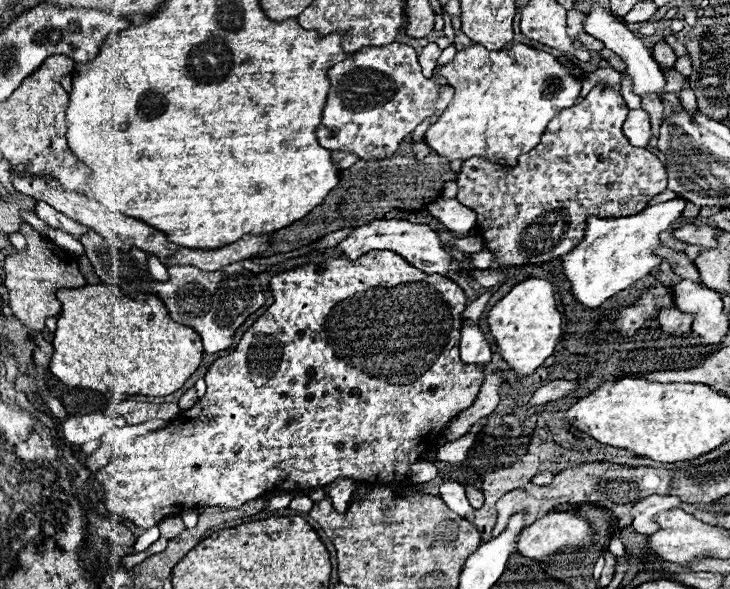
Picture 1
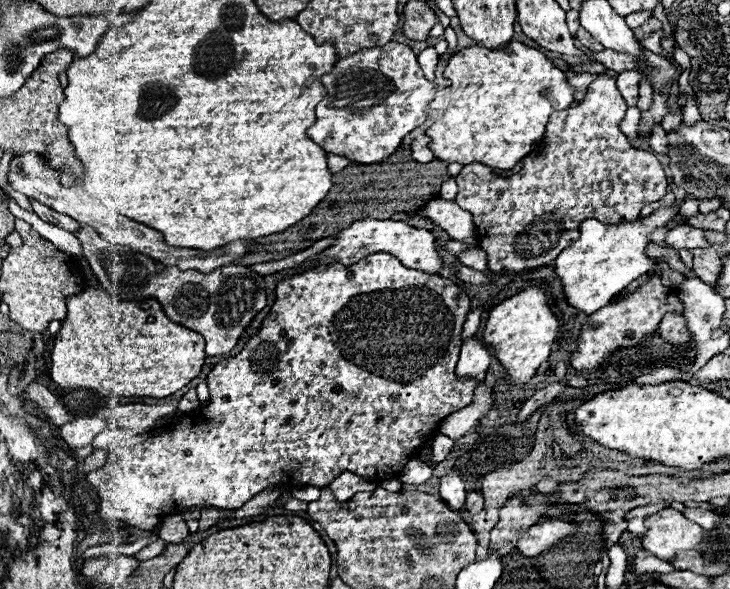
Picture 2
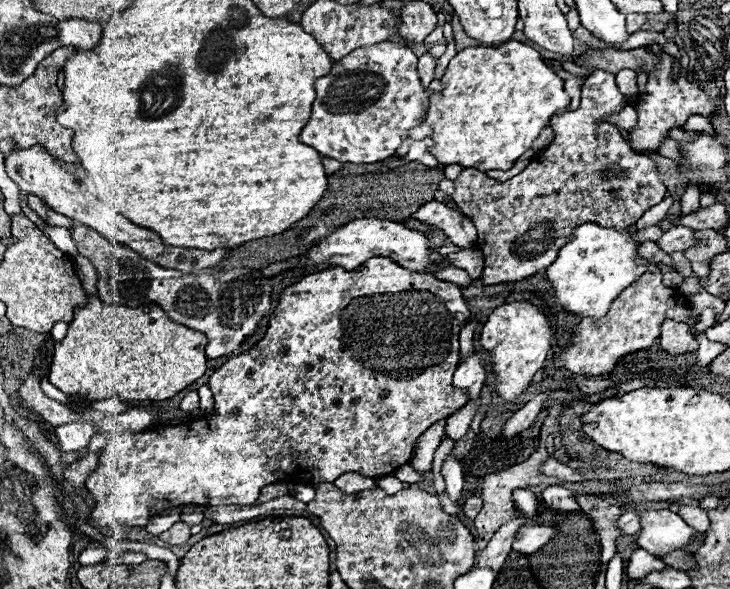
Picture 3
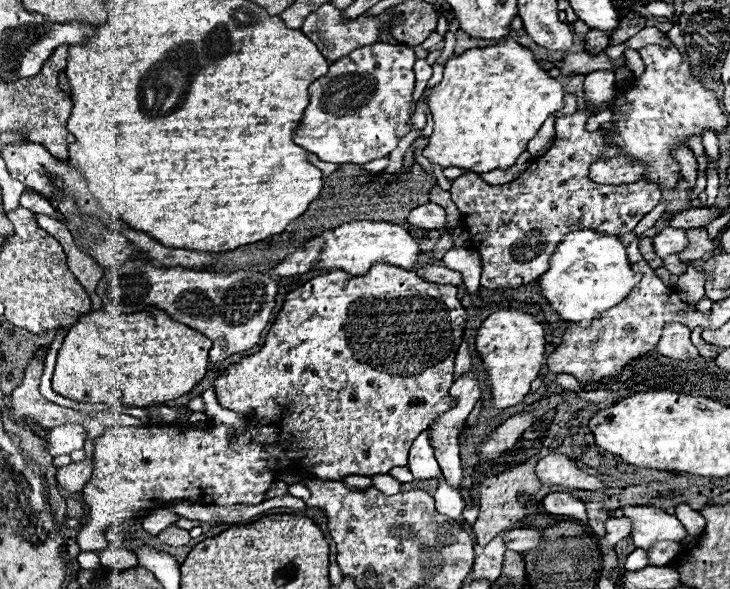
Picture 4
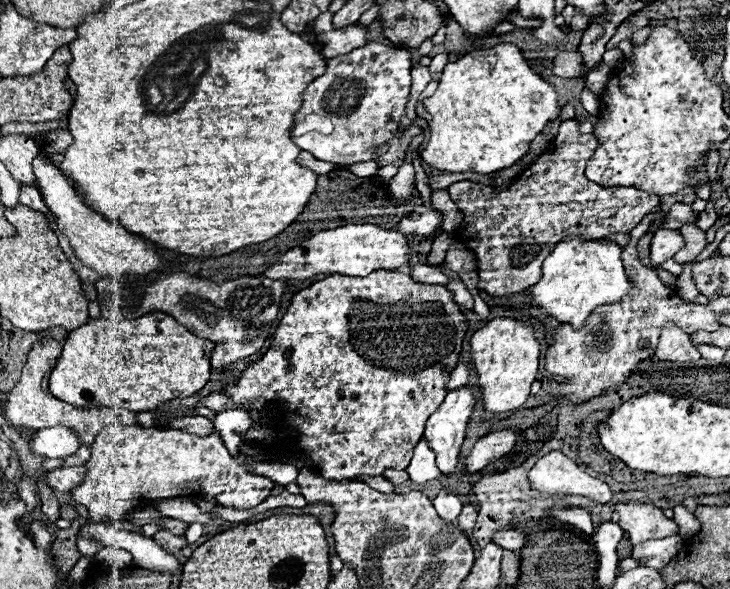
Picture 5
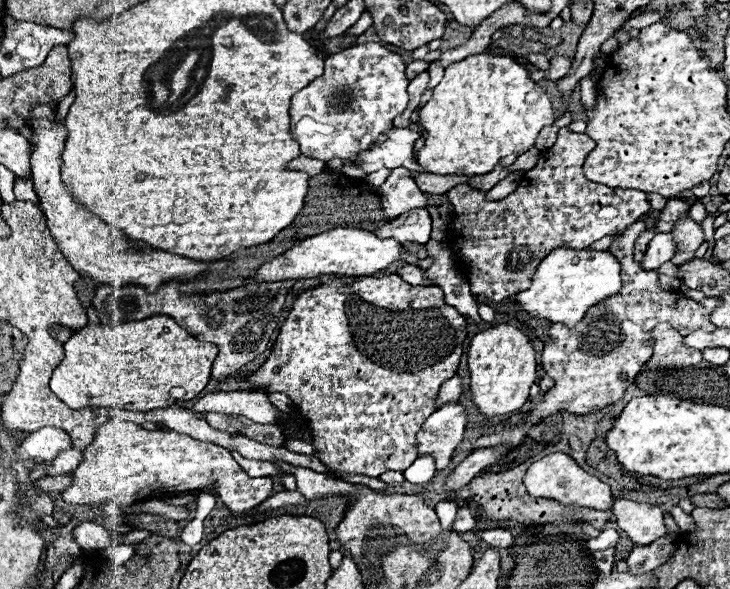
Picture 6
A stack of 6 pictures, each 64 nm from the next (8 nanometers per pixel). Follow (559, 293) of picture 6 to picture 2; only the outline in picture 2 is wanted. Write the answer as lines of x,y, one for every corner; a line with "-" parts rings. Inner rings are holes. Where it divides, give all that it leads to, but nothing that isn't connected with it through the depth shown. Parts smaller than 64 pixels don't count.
670,206
654,212
646,220
622,222
622,224
602,224
598,220
584,220
580,224
580,238
574,240
560,256
554,260
554,272
562,282
564,298
570,306
582,310
584,314
594,314
618,296
630,282
644,276
656,262
644,256
644,248
650,242
648,234
654,228
664,228
666,222
676,216
678,206

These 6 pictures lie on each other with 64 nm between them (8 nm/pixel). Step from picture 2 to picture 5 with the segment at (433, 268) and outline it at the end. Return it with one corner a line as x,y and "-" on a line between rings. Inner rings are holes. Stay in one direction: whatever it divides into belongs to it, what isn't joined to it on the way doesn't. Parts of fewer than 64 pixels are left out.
346,224
334,230
324,230
304,240
298,248
288,250
276,264
266,268
264,276
270,280
304,280
316,274
344,274
368,276
380,268
404,268
410,260
410,246
404,236
372,224

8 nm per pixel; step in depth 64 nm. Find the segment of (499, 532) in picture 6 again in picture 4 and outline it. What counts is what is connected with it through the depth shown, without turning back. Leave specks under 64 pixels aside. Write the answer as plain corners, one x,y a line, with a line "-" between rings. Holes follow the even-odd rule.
514,528
504,534
504,542
508,550
514,552
526,552
530,548
536,548
540,542
540,530
528,530
528,528

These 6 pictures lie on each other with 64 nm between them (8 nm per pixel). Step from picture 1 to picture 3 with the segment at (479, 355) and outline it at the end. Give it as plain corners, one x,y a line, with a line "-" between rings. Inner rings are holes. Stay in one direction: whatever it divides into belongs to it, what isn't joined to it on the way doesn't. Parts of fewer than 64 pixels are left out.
474,354
466,362
462,362
454,372
452,384
456,390
464,390
468,394
468,402
472,402
480,396
480,388
482,388
484,374
486,374
484,366
486,366
486,362
478,354

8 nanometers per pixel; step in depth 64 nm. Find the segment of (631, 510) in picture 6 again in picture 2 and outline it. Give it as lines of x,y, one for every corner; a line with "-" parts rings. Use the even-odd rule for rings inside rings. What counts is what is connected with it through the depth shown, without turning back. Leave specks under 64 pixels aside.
664,508
650,514
646,520
646,534
642,534
644,550
652,552
662,560
674,558
680,550
696,550
700,544
708,544
714,538
710,532
702,530
698,524
686,520
682,512
674,508

